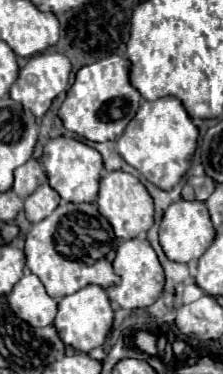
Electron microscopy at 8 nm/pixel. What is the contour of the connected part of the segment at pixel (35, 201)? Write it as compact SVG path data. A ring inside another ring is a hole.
M40 185L30 197L24 199L24 211L30 223L38 223L42 219L46 219L60 203L60 195L48 185Z

